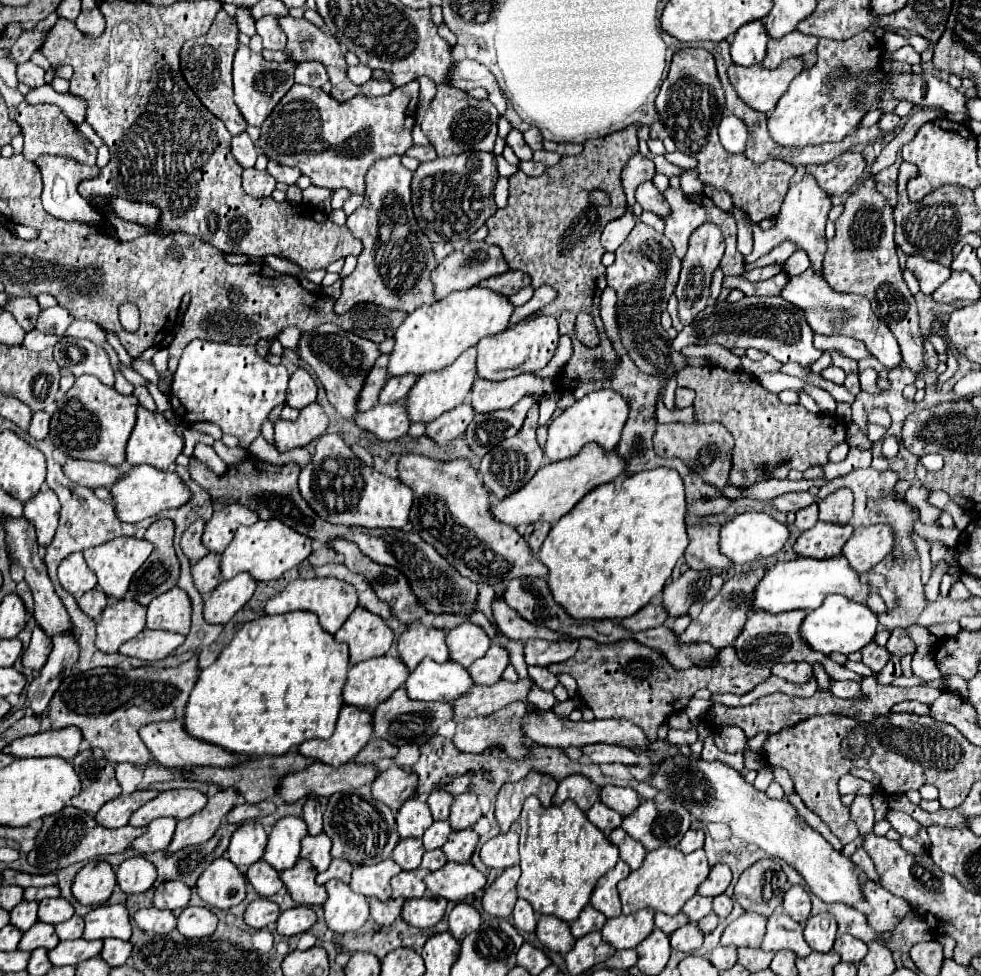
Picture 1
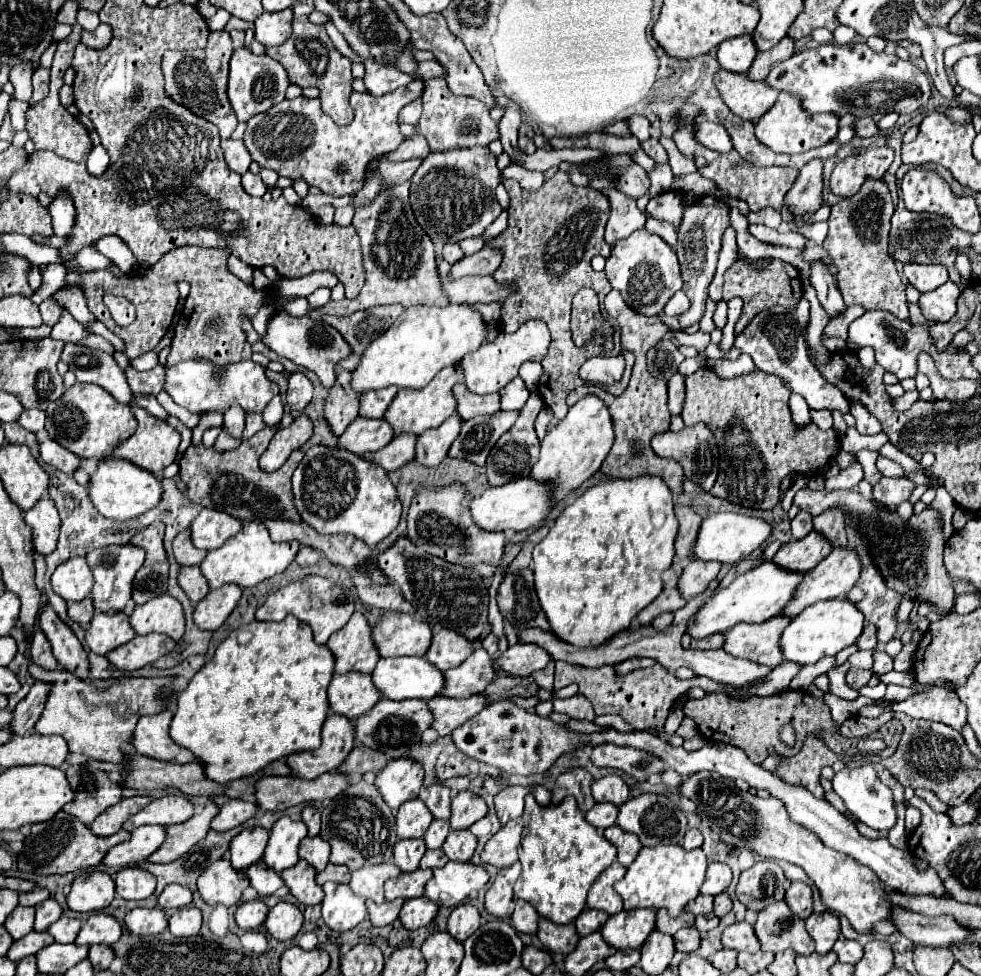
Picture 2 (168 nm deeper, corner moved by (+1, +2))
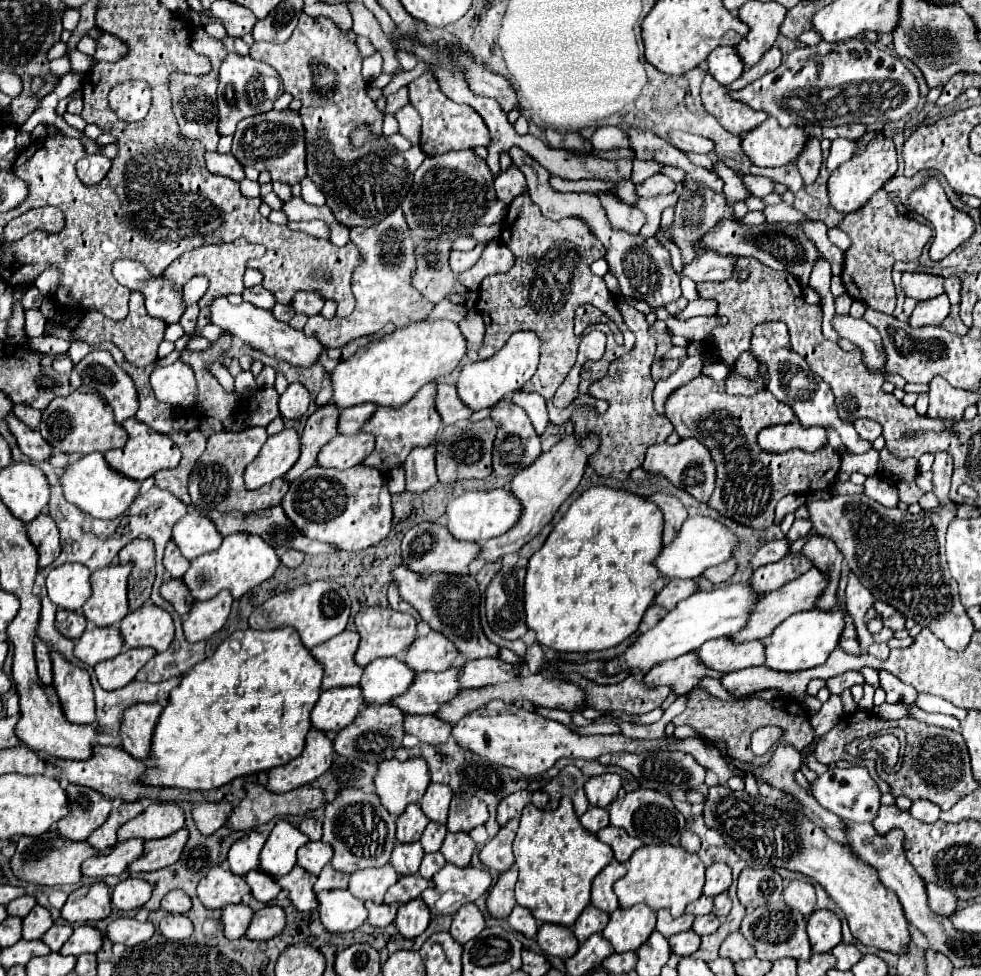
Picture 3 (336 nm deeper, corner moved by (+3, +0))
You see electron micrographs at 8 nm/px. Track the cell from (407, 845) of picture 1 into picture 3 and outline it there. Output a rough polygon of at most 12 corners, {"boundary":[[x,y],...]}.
{"boundary":[[419,842],[393,848],[399,876],[417,874],[425,852]]}

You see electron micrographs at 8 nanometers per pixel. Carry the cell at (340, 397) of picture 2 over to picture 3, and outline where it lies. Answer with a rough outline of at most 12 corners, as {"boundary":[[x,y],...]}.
{"boundary":[[335,406],[309,416],[301,434],[301,456],[283,476],[293,482],[315,466],[319,448],[337,434]]}

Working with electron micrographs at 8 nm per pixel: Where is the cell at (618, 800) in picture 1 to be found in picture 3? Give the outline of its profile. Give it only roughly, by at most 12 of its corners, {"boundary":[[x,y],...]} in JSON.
{"boundary":[[619,774],[589,778],[585,794],[591,806],[607,808],[621,788]]}

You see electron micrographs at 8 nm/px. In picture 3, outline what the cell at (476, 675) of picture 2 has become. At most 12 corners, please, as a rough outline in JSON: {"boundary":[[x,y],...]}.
{"boundary":[[457,668],[417,674],[391,698],[403,714],[435,714],[459,692]]}

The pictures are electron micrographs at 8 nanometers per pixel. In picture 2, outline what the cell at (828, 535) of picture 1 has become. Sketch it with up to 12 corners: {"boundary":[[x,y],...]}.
{"boundary":[[817,530],[781,546],[773,560],[813,570],[831,550]]}

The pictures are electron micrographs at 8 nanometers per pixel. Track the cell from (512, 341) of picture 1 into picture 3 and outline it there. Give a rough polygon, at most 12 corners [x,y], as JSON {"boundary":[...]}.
{"boundary":[[517,332],[493,358],[461,370],[471,410],[495,406],[537,370],[533,332]]}

